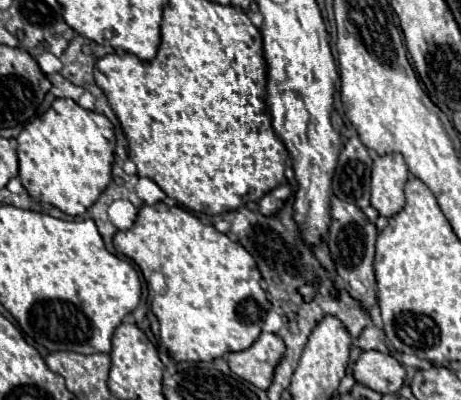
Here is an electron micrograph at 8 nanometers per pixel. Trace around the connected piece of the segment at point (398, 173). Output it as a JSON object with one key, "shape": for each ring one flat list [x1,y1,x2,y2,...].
{"shape":[[400,154,374,156,372,166,372,198,370,204,380,216,392,218,404,210,404,184,408,180,408,168]]}

